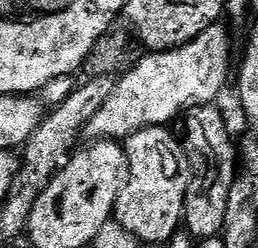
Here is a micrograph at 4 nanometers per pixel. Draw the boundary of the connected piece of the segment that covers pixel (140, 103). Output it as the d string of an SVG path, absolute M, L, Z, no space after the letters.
M220 22L212 24L205 32L198 34L198 38L180 48L141 55L132 65L132 69L119 77L114 94L110 94L110 98L106 98L98 114L90 118L83 135L89 136L87 139L92 142L97 140L124 142L143 128L171 125L171 120L176 115L177 119L189 106L215 101L215 96L223 90L224 83L228 80L228 32L222 25Z

